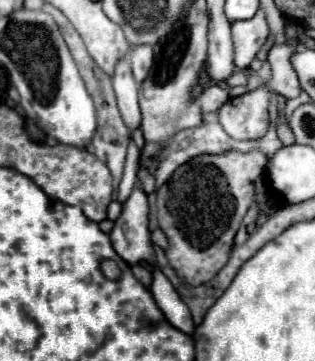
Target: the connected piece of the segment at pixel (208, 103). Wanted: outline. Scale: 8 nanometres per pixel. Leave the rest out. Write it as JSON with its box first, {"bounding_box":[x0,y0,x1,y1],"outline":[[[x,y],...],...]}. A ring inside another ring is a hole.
{"bounding_box":[198,86,228,112],"outline":[[[210,86],[202,98],[198,98],[200,106],[204,108],[204,112],[212,112],[212,110],[218,110],[226,100],[228,100],[228,90],[222,88],[222,86]]]}

